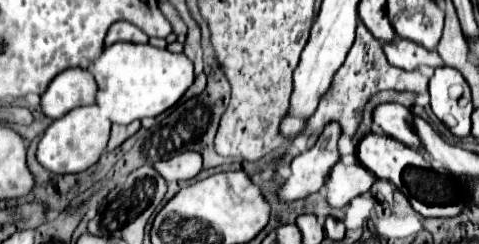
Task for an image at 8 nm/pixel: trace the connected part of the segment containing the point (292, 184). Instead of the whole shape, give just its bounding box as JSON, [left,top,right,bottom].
[277,123,341,203]

